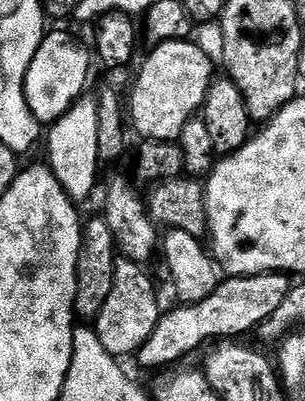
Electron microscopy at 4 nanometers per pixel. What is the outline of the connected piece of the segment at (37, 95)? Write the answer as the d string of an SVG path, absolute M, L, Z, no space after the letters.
M50 31L40 43L38 53L27 70L24 92L30 111L42 125L51 125L63 117L85 94L90 77L91 52L64 31Z

